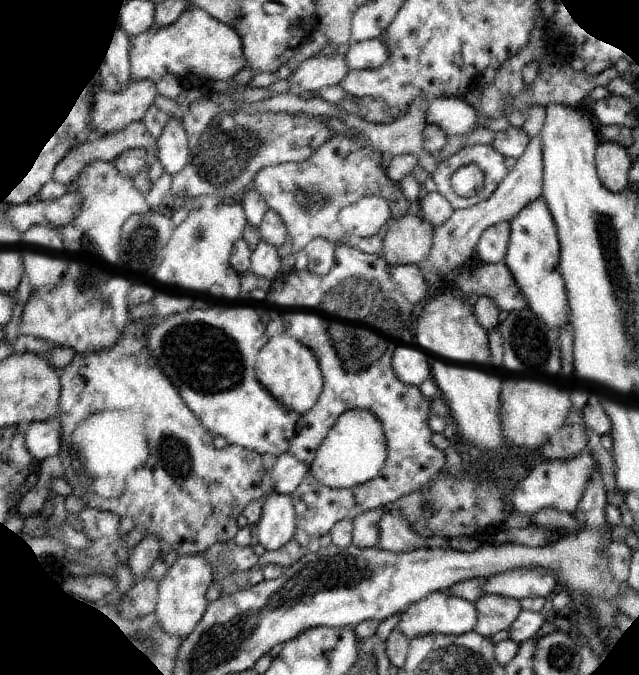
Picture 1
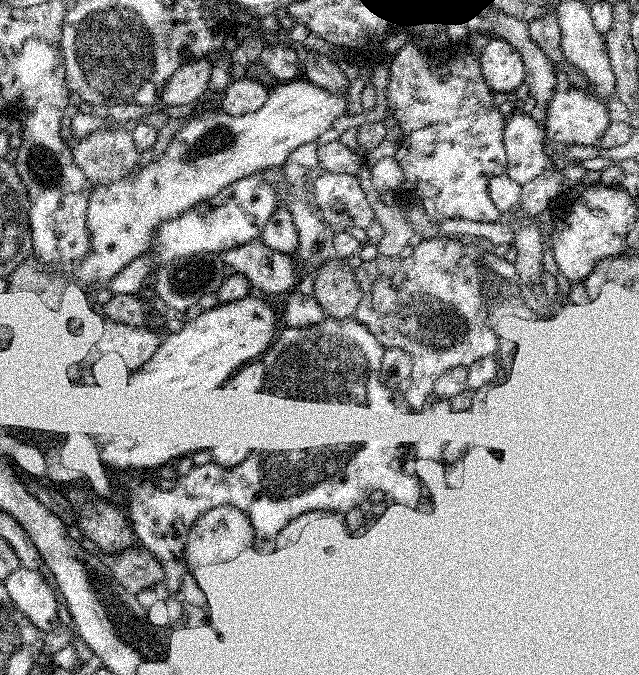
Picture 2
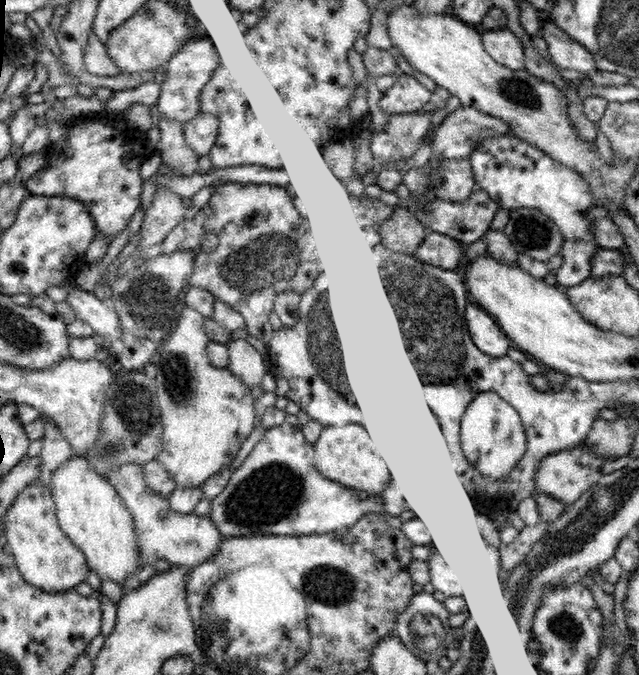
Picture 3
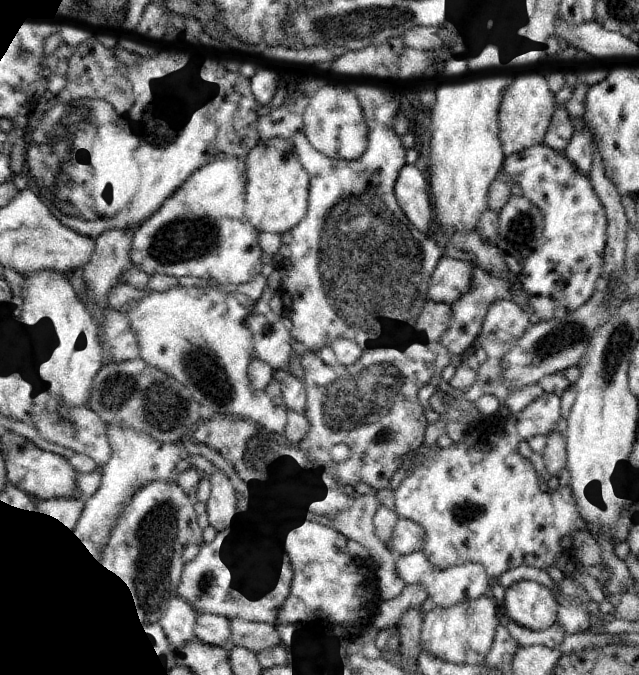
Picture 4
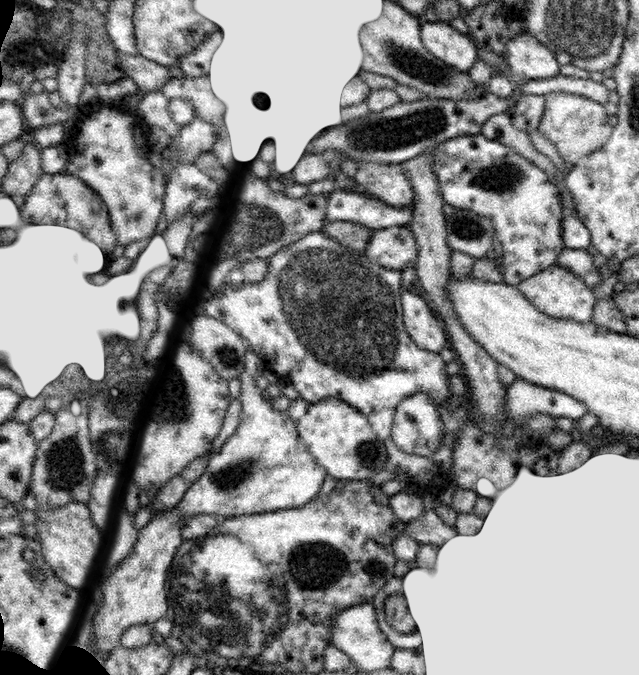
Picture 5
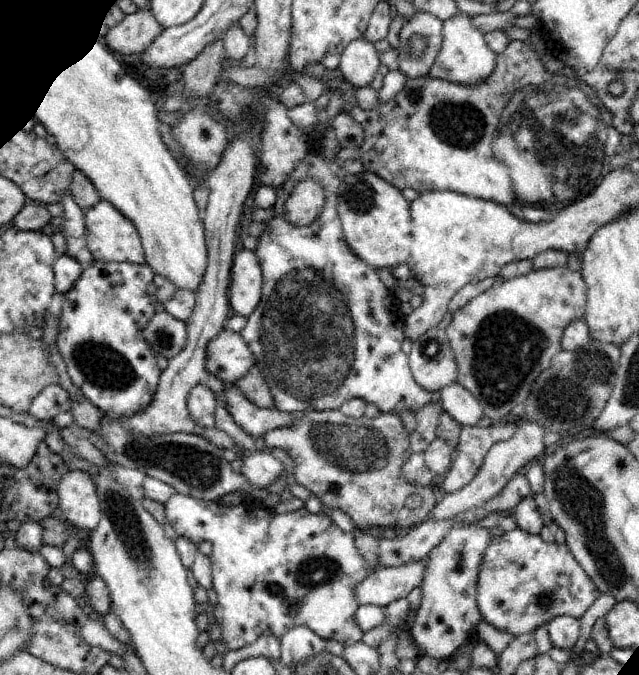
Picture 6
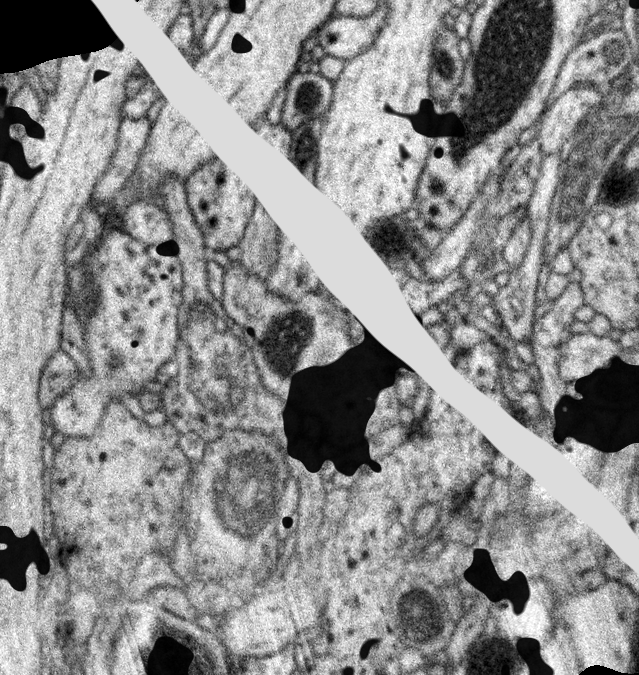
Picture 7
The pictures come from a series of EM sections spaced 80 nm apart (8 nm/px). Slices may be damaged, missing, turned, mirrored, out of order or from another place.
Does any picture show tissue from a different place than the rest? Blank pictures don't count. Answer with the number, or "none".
7

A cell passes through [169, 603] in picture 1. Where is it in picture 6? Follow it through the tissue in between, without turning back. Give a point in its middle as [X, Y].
[465, 57]

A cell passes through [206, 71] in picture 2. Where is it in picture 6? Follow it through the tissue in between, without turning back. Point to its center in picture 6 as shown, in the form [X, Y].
[15, 444]

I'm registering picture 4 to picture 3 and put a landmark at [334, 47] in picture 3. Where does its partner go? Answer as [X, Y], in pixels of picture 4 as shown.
[535, 502]

